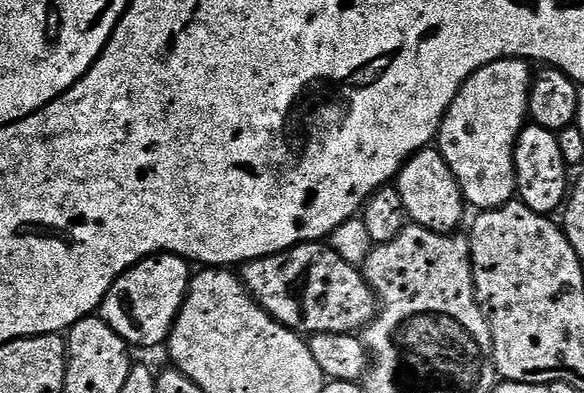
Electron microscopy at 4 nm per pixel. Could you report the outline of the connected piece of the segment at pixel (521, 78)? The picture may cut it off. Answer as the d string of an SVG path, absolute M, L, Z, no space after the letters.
M509 58L507 60L496 60L493 64L482 66L477 72L474 72L469 80L465 80L460 86L459 94L453 98L452 105L448 107L443 120L440 121L440 130L438 133L438 151L444 156L450 171L456 176L463 197L469 205L472 204L476 210L487 210L490 208L502 208L513 199L516 192L516 138L524 131L526 127L526 117L528 116L528 94L532 87L534 72L531 72L529 65L519 58Z

